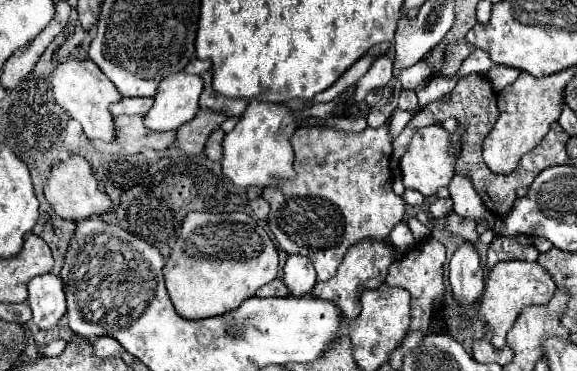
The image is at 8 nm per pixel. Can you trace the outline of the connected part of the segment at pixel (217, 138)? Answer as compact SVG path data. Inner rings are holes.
M221 129L213 131L211 137L207 139L207 145L205 145L205 155L211 159L211 161L221 161L221 155L223 155L223 137L225 133Z

